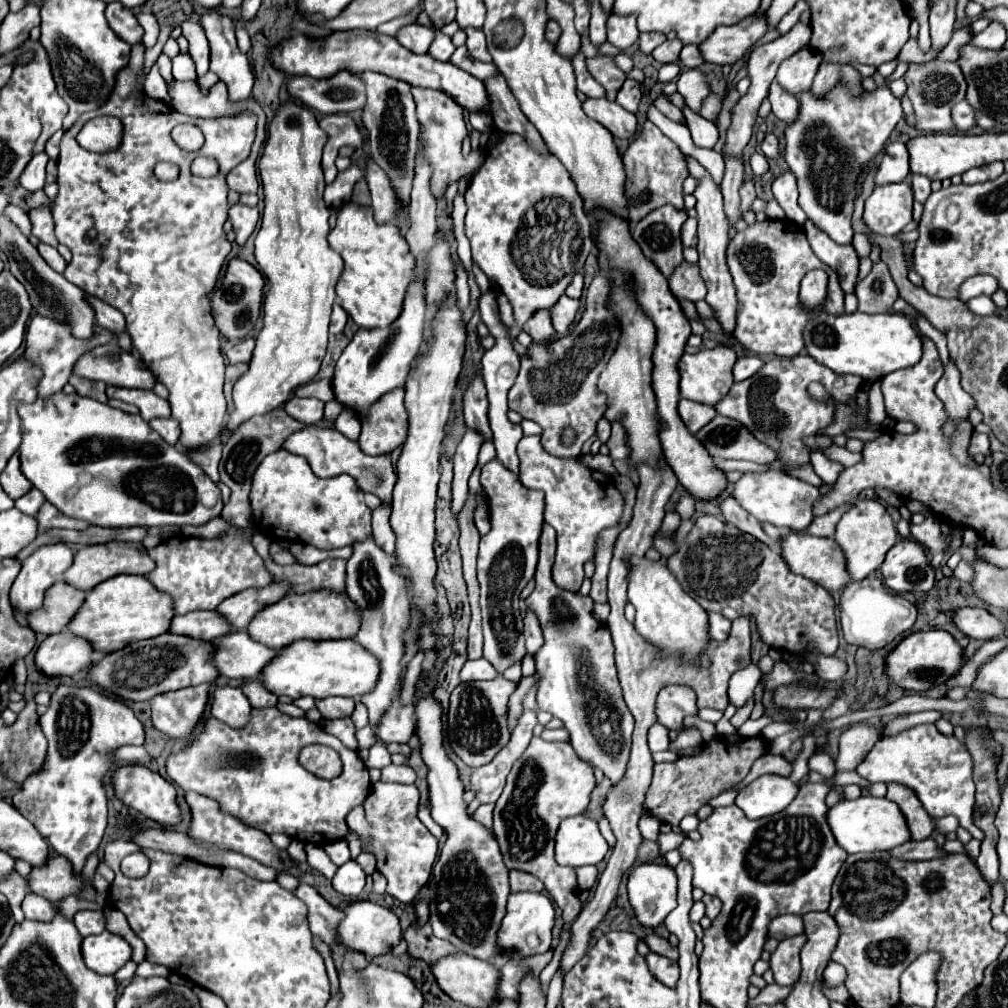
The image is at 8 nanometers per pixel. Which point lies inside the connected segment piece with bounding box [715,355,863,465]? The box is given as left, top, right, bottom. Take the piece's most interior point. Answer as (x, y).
(773, 404)

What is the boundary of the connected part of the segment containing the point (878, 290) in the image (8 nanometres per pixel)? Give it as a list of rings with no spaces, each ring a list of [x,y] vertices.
[[[883,261],[875,263],[871,273],[857,283],[855,295],[859,299],[861,313],[887,313],[899,297],[897,287]]]

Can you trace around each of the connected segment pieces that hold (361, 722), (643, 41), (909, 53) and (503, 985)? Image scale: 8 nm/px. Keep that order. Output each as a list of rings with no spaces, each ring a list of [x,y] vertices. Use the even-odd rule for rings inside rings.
[[[355,701],[355,711],[351,713],[351,721],[355,723],[357,729],[361,729],[361,727],[365,727],[365,725],[369,723],[369,721],[367,721],[367,709],[363,707],[361,701]]]
[[[641,33],[639,37],[639,47],[643,53],[651,53],[657,45],[661,45],[667,37],[661,33]]]
[[[911,37],[905,45],[903,45],[903,49],[901,49],[901,53],[899,53],[899,61],[913,61],[913,63],[921,63],[921,61],[929,61],[929,59],[933,59],[933,57],[937,57],[937,53],[939,51],[933,51],[933,49],[929,49],[927,53],[923,53],[921,49],[919,49],[919,43],[917,43],[917,37]]]
[[[553,949],[549,953],[543,955],[533,955],[533,957],[519,957],[519,959],[509,959],[503,967],[501,967],[501,981],[499,981],[499,999],[513,999],[519,1001],[519,993],[517,993],[517,983],[521,983],[521,979],[525,975],[539,975],[541,969],[545,969],[545,965],[551,961],[553,957]]]

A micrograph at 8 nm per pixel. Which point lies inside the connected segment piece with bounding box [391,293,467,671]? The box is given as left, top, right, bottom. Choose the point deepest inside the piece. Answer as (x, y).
(429, 390)

